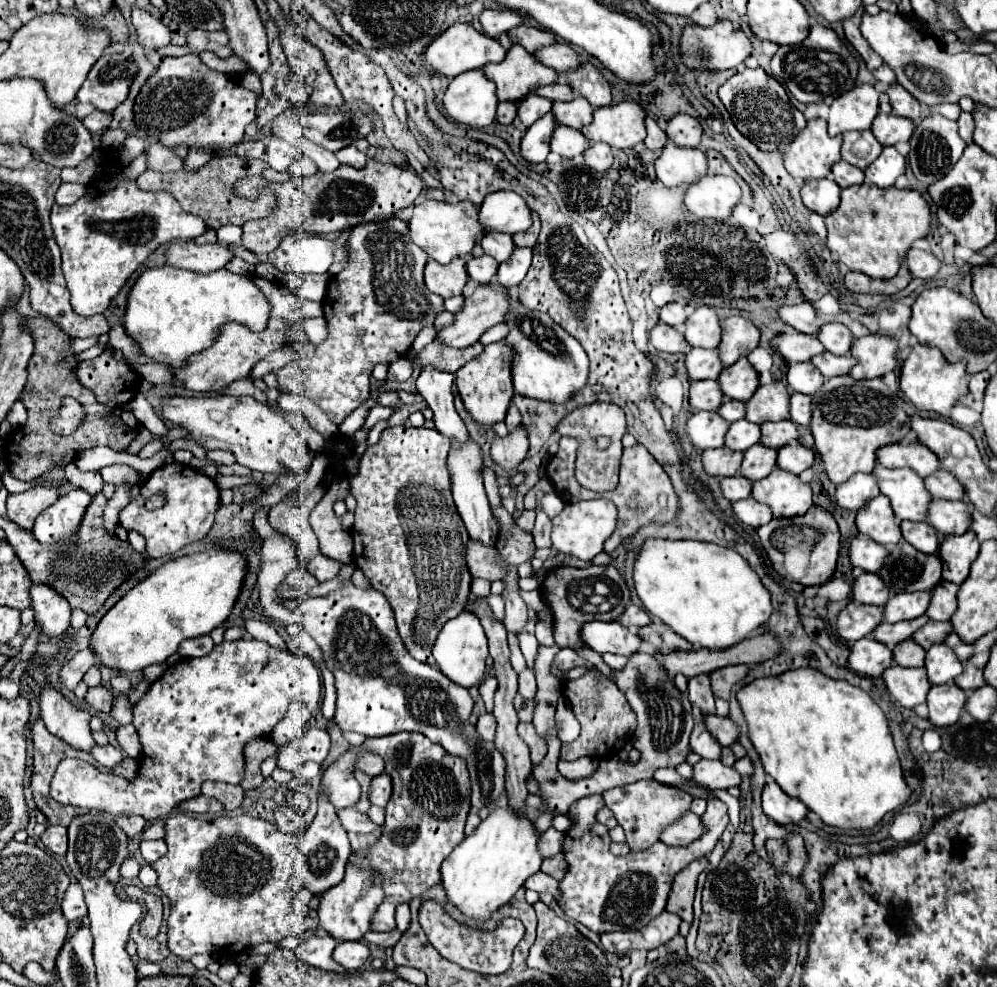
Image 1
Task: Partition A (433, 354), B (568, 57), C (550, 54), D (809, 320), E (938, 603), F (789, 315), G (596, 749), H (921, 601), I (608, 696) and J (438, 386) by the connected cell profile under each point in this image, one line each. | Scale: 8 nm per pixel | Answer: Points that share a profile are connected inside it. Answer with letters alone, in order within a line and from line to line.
A
B C
D F
E
G I
H
J

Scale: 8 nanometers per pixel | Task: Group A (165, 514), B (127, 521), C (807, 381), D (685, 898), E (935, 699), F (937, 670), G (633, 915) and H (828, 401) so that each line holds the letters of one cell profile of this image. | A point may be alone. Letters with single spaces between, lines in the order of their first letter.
A B
C
D
E
F
G
H

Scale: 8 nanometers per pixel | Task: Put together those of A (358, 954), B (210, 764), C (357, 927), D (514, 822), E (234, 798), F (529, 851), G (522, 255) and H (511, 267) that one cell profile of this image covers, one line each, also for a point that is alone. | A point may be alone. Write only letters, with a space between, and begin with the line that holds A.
A
B
C
D F
E
G H

